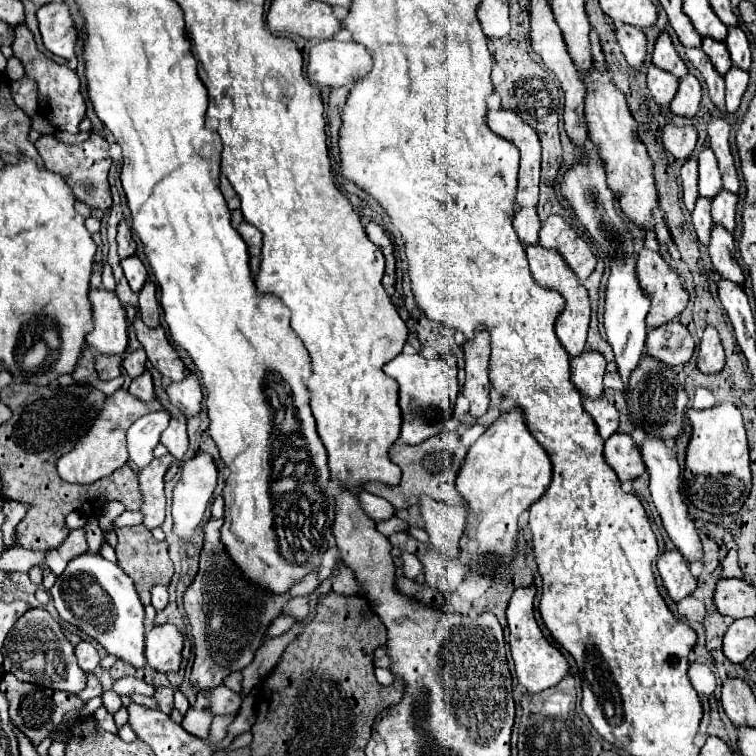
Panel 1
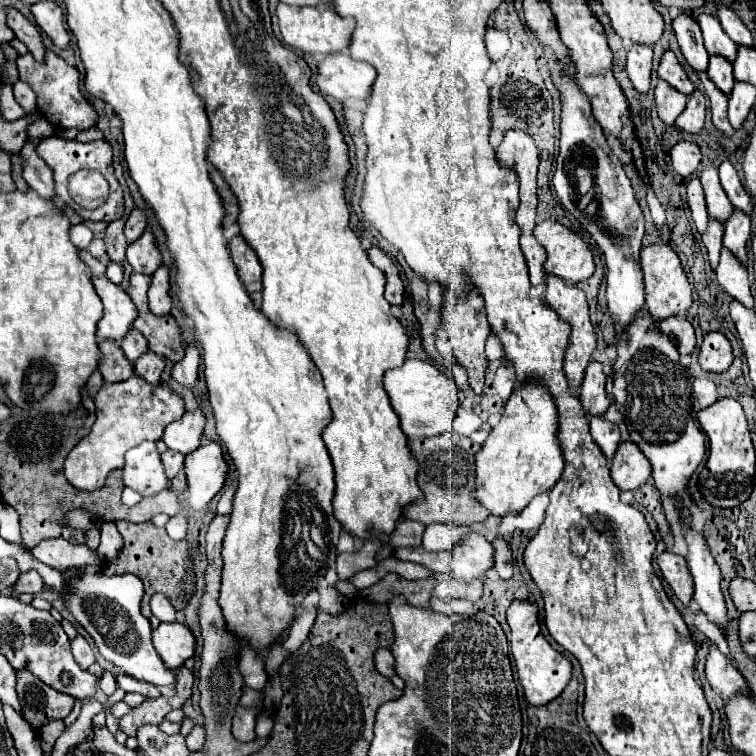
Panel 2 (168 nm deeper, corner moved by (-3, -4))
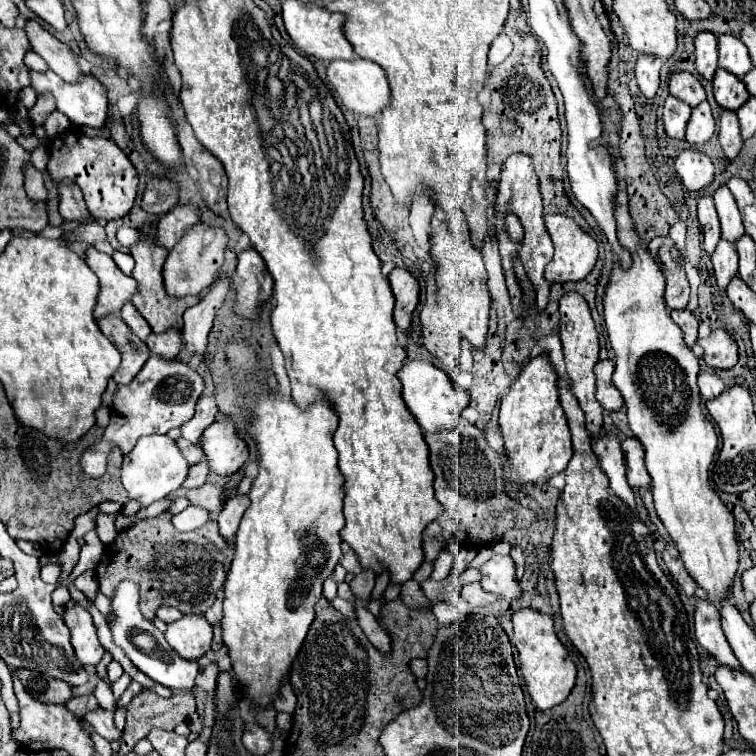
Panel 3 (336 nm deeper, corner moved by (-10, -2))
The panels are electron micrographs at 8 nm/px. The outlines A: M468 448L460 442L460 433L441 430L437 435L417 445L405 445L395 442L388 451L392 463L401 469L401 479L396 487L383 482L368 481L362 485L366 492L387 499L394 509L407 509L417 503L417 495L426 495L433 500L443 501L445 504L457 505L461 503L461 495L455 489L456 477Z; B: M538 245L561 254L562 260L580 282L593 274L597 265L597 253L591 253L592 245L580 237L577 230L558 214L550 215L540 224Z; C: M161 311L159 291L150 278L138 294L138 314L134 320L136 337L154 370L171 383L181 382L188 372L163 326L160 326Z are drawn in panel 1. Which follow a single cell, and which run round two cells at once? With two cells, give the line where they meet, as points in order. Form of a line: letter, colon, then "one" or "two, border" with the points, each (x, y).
A: one
B: one
C: two, border (139, 314), (140, 318), (151, 328), (159, 326)

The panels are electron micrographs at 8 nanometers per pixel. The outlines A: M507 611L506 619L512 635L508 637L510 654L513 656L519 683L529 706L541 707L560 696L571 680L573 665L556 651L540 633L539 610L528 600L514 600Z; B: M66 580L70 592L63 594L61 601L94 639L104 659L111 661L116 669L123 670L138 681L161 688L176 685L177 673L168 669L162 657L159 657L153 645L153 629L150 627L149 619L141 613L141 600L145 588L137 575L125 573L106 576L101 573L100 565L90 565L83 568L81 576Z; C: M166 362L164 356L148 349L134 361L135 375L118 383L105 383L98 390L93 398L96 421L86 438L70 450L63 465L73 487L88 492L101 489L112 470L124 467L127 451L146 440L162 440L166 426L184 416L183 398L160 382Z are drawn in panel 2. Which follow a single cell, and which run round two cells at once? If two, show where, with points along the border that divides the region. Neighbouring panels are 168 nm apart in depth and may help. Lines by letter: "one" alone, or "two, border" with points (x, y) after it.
A: one
B: one
C: two, border (135, 374), (139, 374), (151, 384), (157, 384), (159, 381)

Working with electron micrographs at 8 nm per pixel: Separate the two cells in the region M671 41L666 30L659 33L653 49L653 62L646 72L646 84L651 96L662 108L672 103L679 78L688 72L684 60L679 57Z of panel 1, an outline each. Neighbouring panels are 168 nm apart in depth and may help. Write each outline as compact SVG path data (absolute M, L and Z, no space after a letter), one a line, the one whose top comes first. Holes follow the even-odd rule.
M666 30L659 33L652 54L653 64L660 69L664 69L665 72L672 73L674 77L684 77L688 68L683 62L684 60L679 57L671 41L671 36Z
M653 62L649 65L646 73L646 84L653 100L662 108L667 107L675 97L679 78L658 68Z

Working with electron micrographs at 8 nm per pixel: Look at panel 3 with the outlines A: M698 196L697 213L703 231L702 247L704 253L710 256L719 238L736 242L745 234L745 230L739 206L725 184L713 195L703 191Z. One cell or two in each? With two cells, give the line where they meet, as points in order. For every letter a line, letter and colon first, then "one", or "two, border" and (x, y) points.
A: two, border (712, 195), (717, 216), (721, 237)

